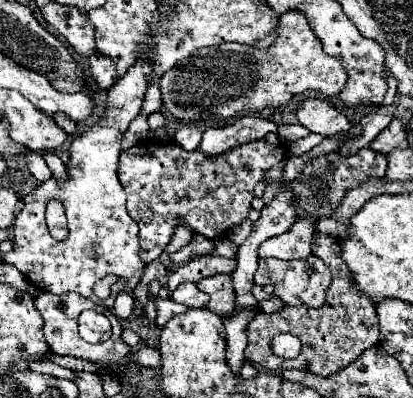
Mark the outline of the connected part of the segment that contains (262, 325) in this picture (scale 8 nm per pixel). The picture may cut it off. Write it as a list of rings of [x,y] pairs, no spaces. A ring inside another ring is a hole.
[[[314,233],[312,239],[312,255],[322,259],[330,271],[332,271],[332,285],[326,293],[326,303],[320,309],[312,309],[306,305],[298,307],[282,307],[276,313],[256,313],[256,317],[248,325],[248,347],[246,347],[246,361],[260,365],[270,371],[286,371],[286,369],[300,369],[310,371],[320,377],[334,375],[354,363],[366,349],[374,347],[378,343],[378,317],[374,303],[360,295],[352,281],[350,273],[346,269],[346,263],[338,257],[340,245],[338,239],[322,233]],[[276,333],[292,333],[302,341],[302,351],[296,359],[282,359],[276,357],[270,349],[270,341]]]

